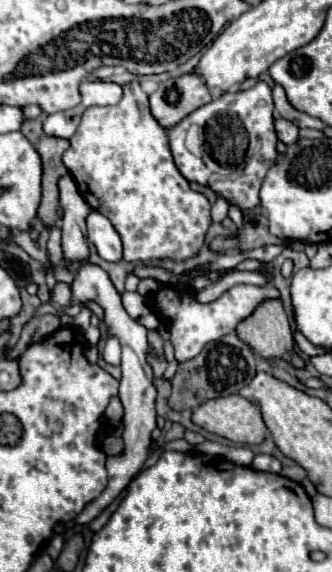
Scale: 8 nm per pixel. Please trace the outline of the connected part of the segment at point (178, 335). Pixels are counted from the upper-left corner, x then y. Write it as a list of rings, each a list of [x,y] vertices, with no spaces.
[[[237,285],[229,289],[223,297],[219,297],[215,303],[201,305],[201,303],[193,303],[189,295],[181,293],[177,287],[163,287],[161,291],[149,297],[149,303],[155,309],[155,313],[163,317],[163,321],[173,317],[171,341],[175,347],[175,357],[177,361],[187,361],[199,355],[199,351],[203,349],[203,345],[207,345],[207,341],[219,339],[227,333],[235,333],[235,325],[247,315],[251,315],[253,309],[259,305],[259,301],[274,298],[280,298],[280,293],[273,285]]]

